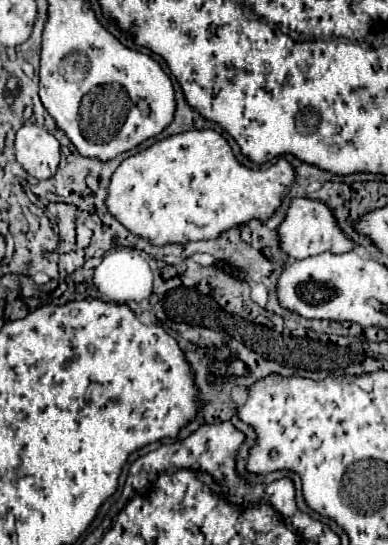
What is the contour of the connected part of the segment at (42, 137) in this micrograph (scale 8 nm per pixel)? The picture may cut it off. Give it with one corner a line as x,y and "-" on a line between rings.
26,124
16,132
16,160
34,178
48,180
60,164
60,144
44,128

